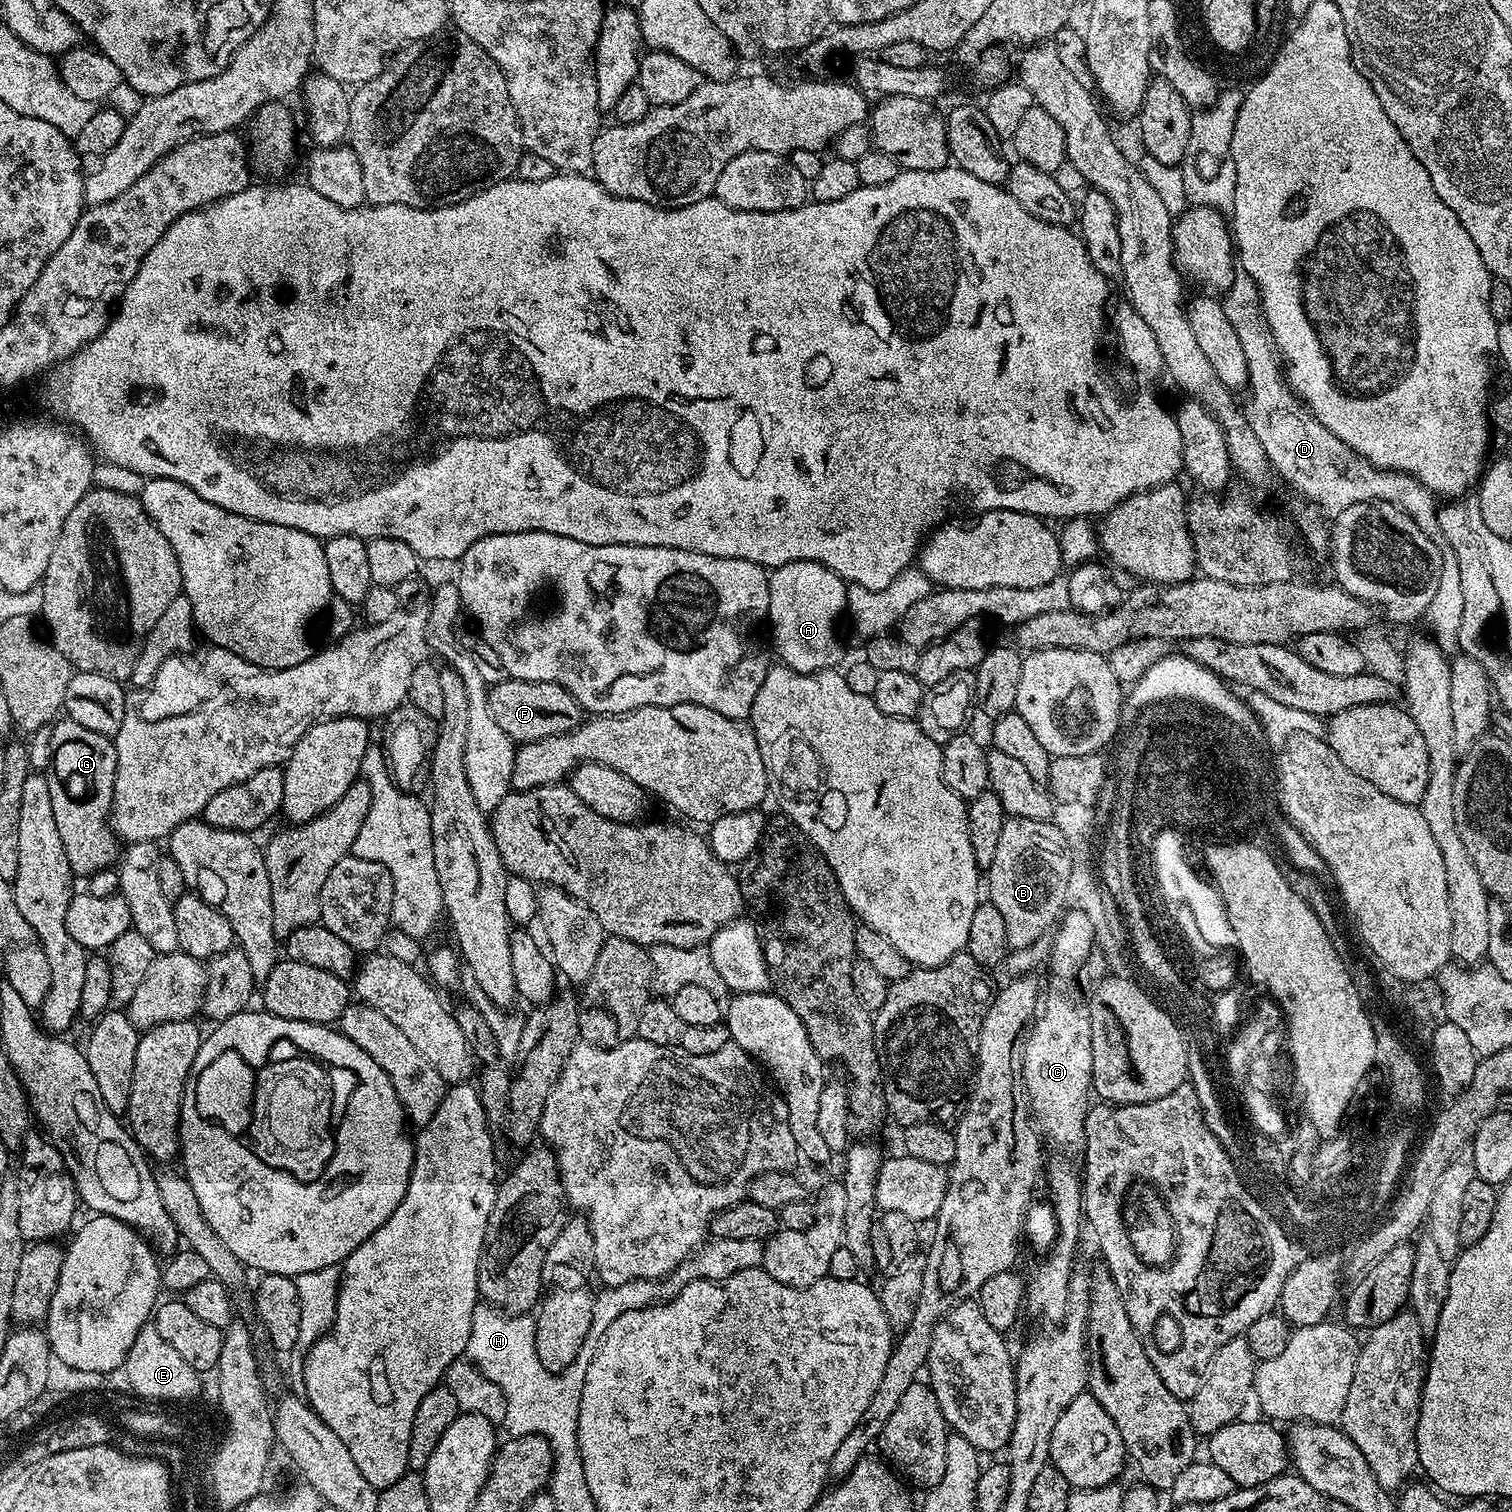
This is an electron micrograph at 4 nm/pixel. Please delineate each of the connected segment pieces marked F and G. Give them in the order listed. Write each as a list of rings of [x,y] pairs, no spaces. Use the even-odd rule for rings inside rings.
[[[506,678],[502,682],[491,685],[488,689],[486,703],[490,706],[490,714],[494,714],[498,726],[506,730],[506,734],[517,745],[529,744],[542,738],[550,738],[558,734],[572,732],[585,719],[586,713],[580,703],[564,688],[556,683],[540,683],[533,680],[514,680]]]
[[[60,718],[53,723],[53,756],[51,759],[50,803],[54,805],[54,822],[58,822],[58,838],[66,846],[66,858],[76,878],[87,878],[117,863],[118,837],[109,824],[112,791],[116,778],[116,745],[78,722]]]

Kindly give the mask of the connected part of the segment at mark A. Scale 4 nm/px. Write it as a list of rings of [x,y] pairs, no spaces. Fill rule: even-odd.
[[[813,560],[786,562],[786,566],[771,569],[768,577],[770,586],[770,606],[768,607],[767,627],[770,629],[770,644],[781,656],[783,667],[796,672],[823,672],[837,667],[844,656],[844,648],[836,641],[836,619],[845,611],[848,603],[848,584],[826,566]]]

